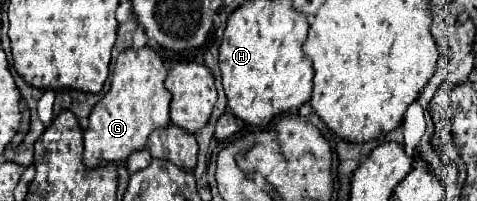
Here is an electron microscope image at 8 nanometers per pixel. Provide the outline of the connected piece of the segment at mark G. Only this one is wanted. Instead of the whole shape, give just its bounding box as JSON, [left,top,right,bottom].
[82,46,170,168]

